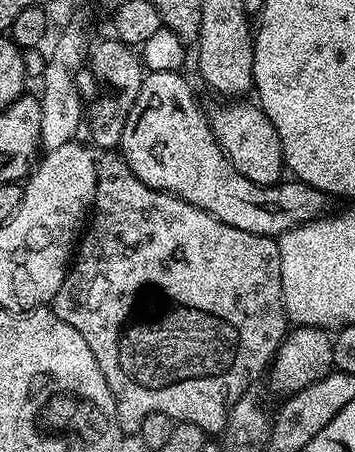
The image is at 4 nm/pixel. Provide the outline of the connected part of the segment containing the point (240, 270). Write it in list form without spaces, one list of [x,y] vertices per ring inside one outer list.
[[[104,151],[96,159],[95,165],[97,186],[93,215],[78,241],[77,255],[68,267],[66,278],[61,282],[61,290],[57,290],[53,310],[57,318],[69,322],[69,326],[73,326],[73,330],[77,330],[77,334],[81,334],[85,342],[89,342],[89,350],[93,350],[97,358],[97,366],[101,366],[101,374],[105,374],[105,382],[109,382],[109,390],[117,406],[119,429],[124,434],[138,433],[145,416],[153,411],[167,414],[174,422],[180,420],[193,422],[193,426],[201,426],[201,430],[208,434],[222,433],[232,406],[250,389],[247,387],[250,386],[251,379],[263,367],[264,371],[272,363],[279,344],[289,331],[287,312],[283,308],[278,239],[261,234],[249,234],[249,230],[237,230],[213,218],[213,214],[180,200],[178,196],[172,196],[169,192],[158,192],[155,188],[145,186],[145,182],[141,182],[131,173],[130,166],[123,161],[118,151]]]

